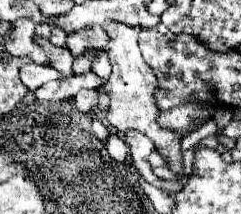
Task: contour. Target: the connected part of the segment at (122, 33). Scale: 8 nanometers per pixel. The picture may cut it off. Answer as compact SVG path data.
M104 23L102 25L108 35L110 35L110 45L108 45L108 57L112 63L112 75L110 79L99 89L82 89L75 96L75 106L79 111L90 113L94 109L98 109L98 97L108 95L110 97L110 105L106 111L106 119L108 125L116 127L118 131L126 131L126 129L136 129L140 133L144 133L152 143L154 149L162 155L162 159L168 163L168 169L174 171L178 177L182 177L184 173L184 159L182 159L182 147L180 147L180 137L170 131L170 129L162 129L162 125L158 125L158 113L160 107L156 103L154 97L154 89L156 85L156 77L152 73L152 69L144 63L140 49L138 49L138 29L126 25L126 23Z

